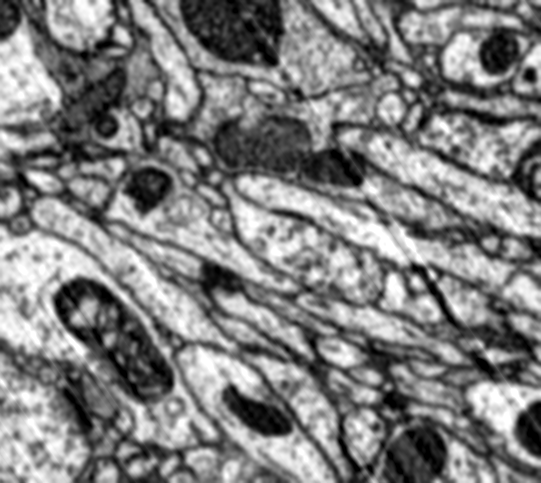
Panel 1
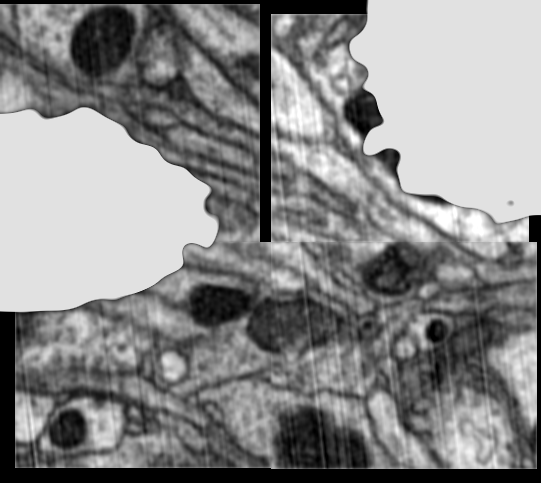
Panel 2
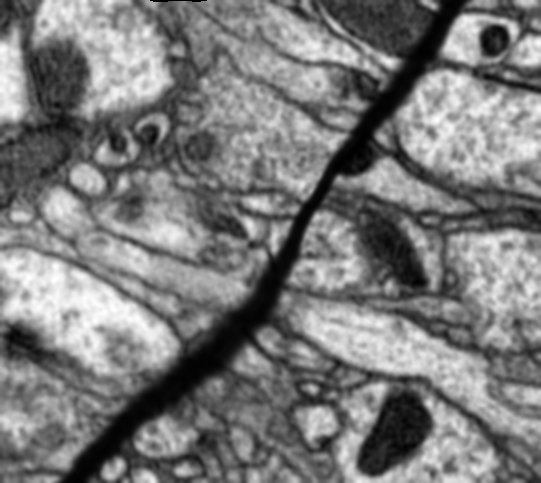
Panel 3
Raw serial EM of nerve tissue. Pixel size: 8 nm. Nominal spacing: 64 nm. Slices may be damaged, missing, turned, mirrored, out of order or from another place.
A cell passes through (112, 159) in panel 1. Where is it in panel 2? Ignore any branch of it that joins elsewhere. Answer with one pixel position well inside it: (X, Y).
(429, 288)

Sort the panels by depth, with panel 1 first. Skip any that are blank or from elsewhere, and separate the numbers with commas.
1, 2, 3

